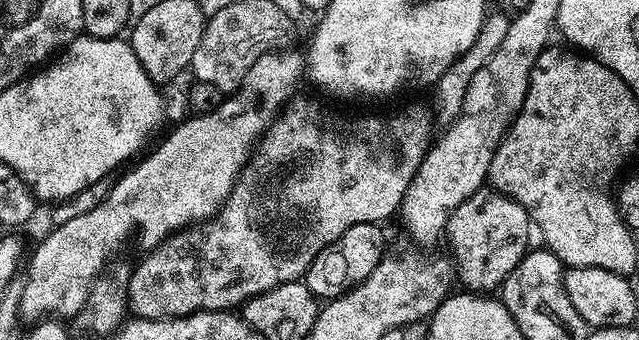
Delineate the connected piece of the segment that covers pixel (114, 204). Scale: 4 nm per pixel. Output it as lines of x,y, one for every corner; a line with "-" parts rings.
288,50
267,51
258,57
258,61
250,65
250,73
246,73
240,88
231,92
218,109
205,115
193,114
177,122
168,139
162,140
148,156
145,154
137,167
129,166
123,172
125,175
116,184
113,182
109,186
108,195
101,203
94,205
90,213
78,213
78,217
70,217
70,221
55,224
51,228
52,232
37,245
36,252
28,263
28,277
23,282
20,306
20,314
25,320
40,321
45,317
64,317
60,315
83,312
87,308
88,297
92,294
92,284
101,278
103,271
100,270
103,269
104,262
111,255
119,253
120,246
135,233
136,227
140,227
144,235
166,237
188,226
203,224
220,214
220,208
232,195
233,185
239,179
240,172
244,170
268,128
295,96
292,94
295,93
300,78
305,78
305,56
301,52
299,55
296,51

